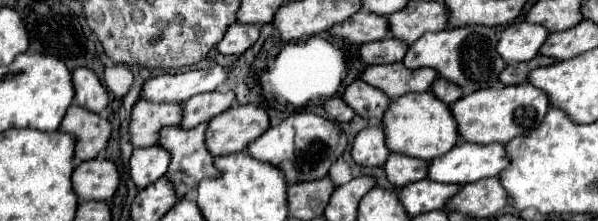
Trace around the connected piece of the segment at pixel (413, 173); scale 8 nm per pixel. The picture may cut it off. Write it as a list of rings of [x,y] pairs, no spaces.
[[[390,154],[390,158],[384,164],[388,180],[394,186],[406,186],[410,182],[418,182],[428,176],[428,162],[418,160],[412,156],[402,156],[402,154]]]

